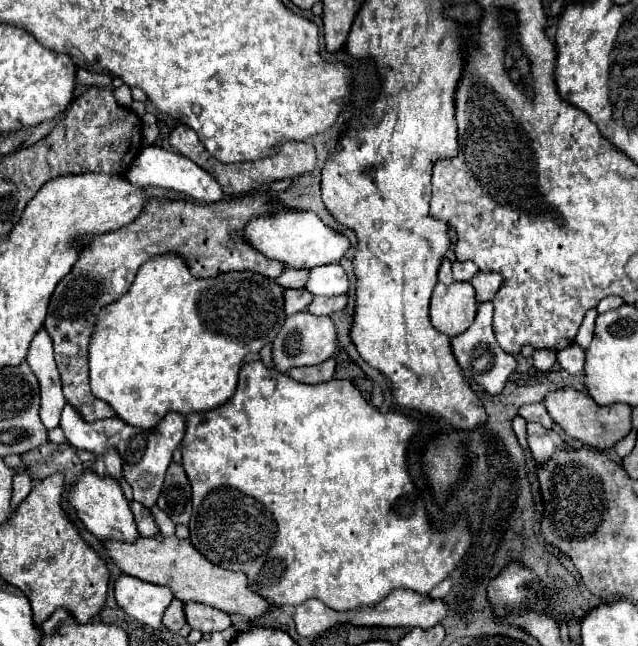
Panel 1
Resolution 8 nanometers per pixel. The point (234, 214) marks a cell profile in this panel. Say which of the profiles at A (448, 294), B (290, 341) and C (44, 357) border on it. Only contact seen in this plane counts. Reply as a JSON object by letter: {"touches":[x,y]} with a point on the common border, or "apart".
{"A":"apart","B":"apart","C":{"touches":[56,364]}}

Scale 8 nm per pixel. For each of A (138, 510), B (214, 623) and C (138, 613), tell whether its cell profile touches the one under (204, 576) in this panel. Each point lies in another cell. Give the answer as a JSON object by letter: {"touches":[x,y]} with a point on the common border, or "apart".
{"A":{"touches":[149,535]},"B":{"touches":[208,605]},"C":{"touches":[150,582]}}

